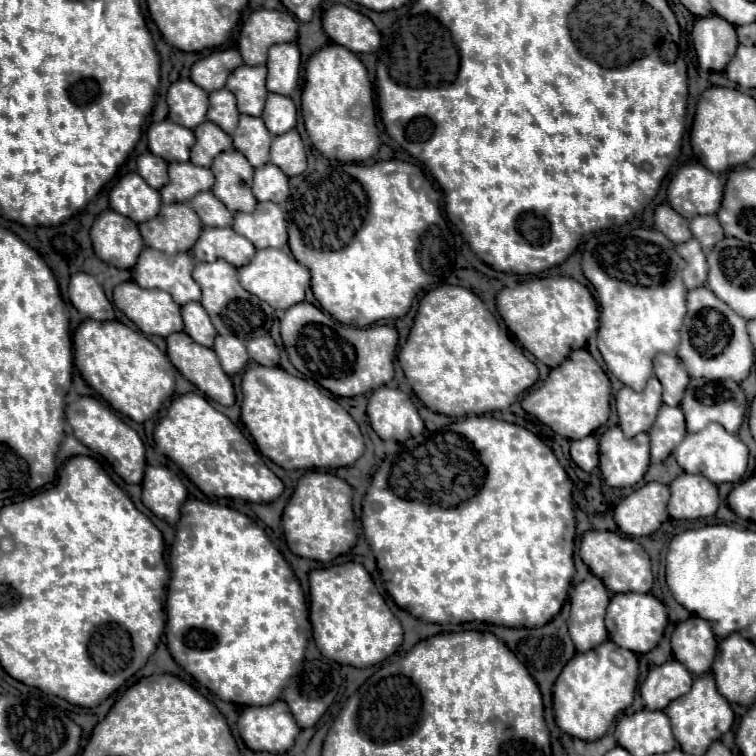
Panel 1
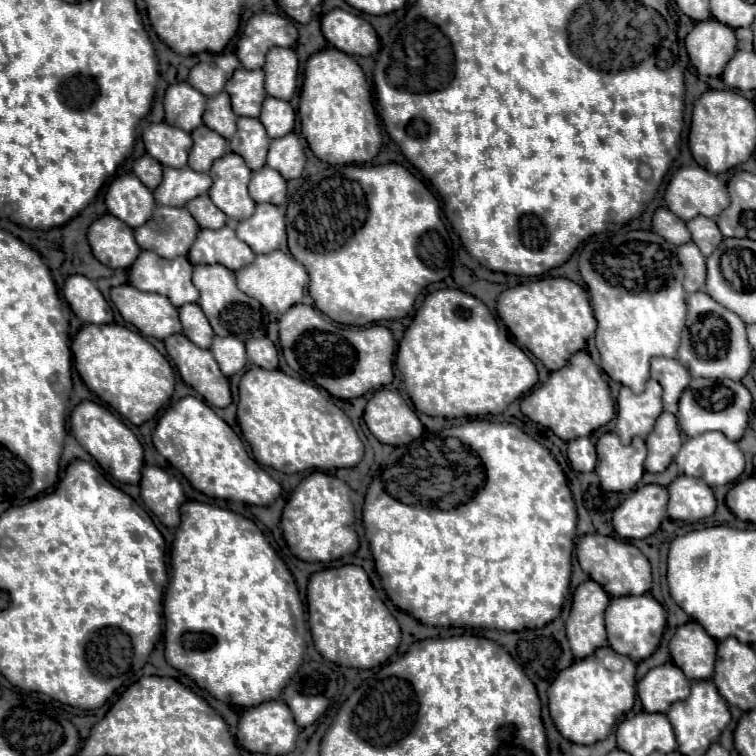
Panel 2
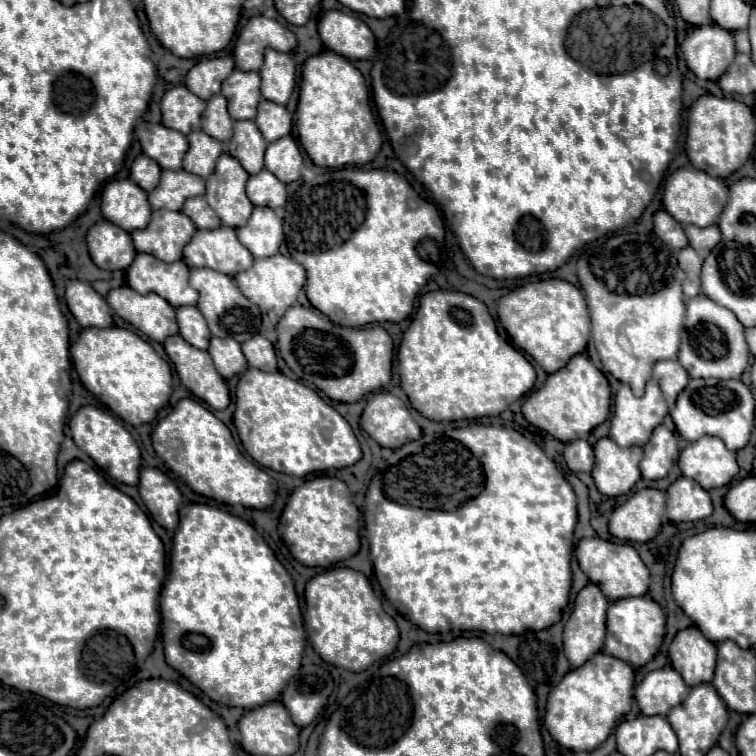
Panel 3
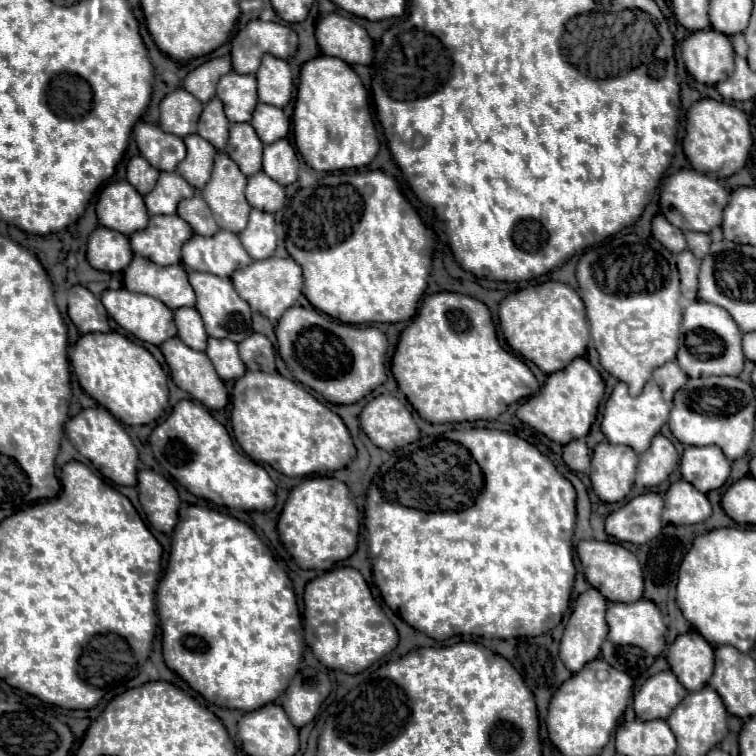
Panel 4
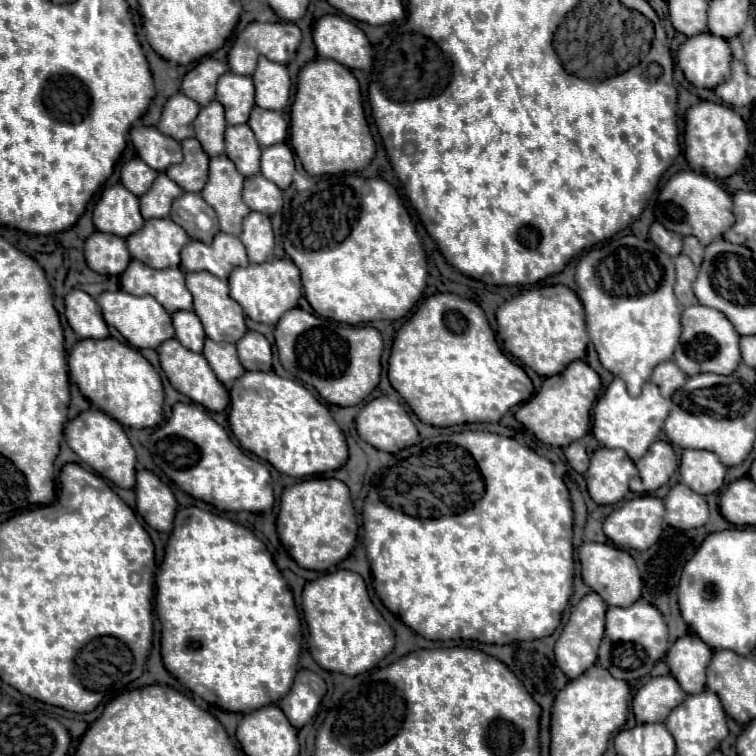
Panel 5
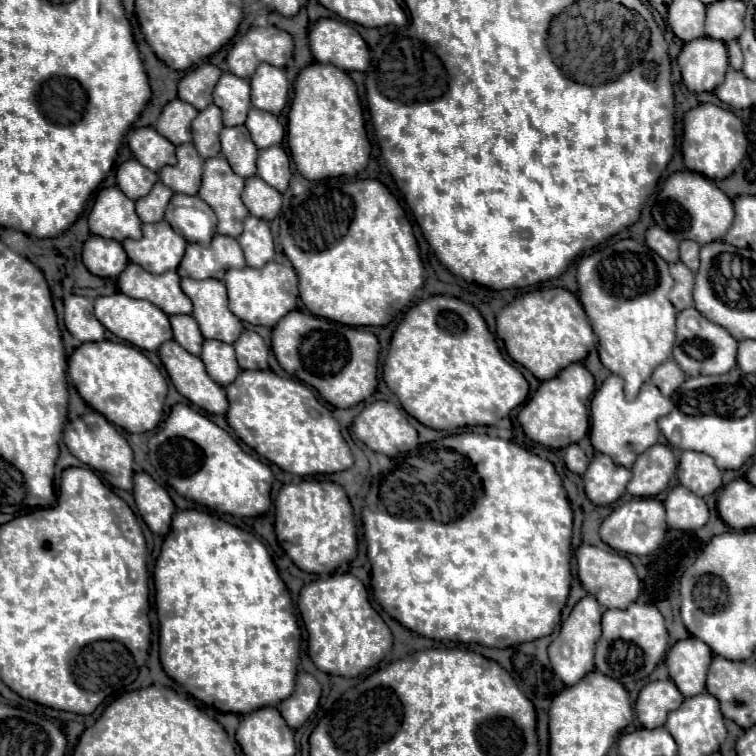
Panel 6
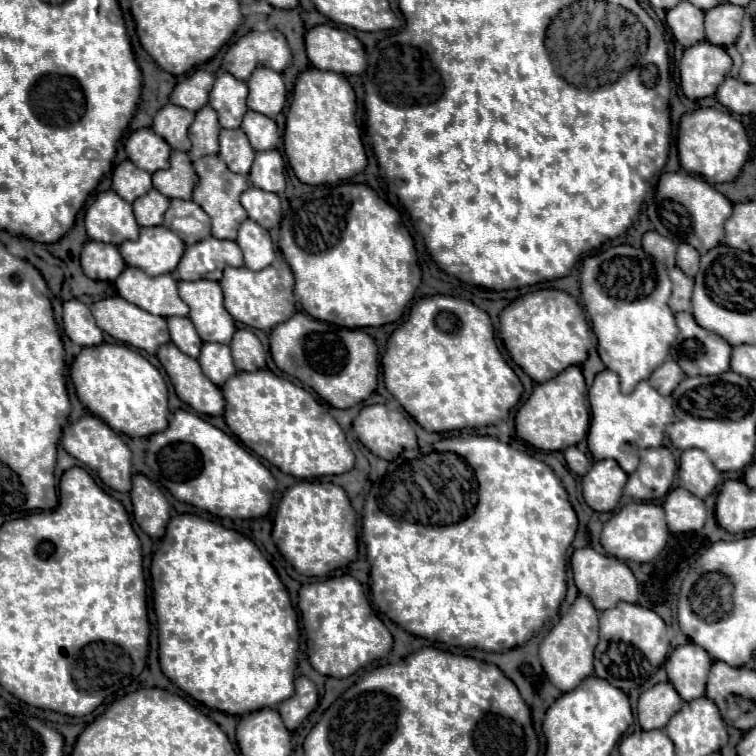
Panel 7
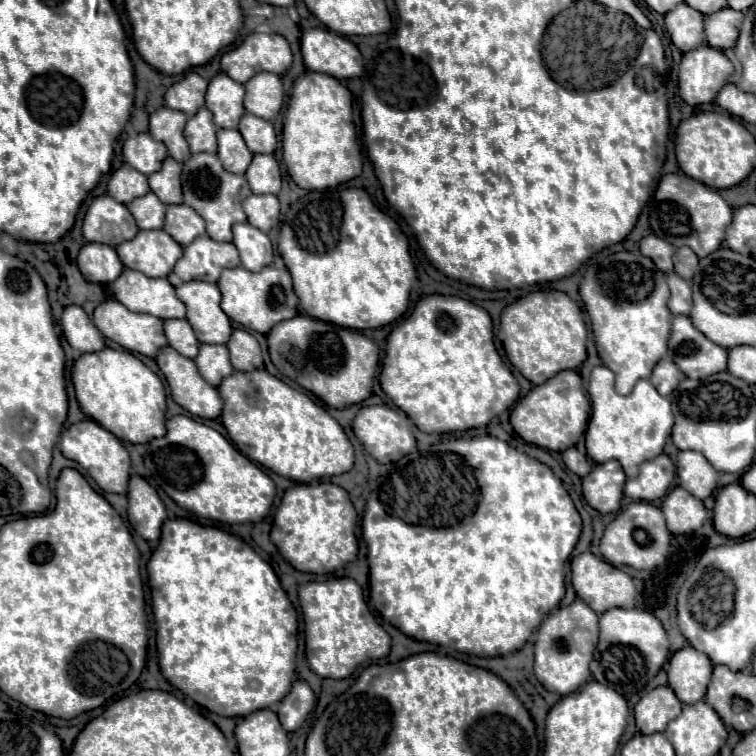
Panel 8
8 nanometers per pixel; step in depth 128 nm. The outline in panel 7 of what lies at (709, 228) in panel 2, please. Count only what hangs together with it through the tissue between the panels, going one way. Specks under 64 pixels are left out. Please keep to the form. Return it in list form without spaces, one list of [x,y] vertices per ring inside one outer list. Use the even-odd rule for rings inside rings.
[[[684,242],[678,244],[676,266],[678,266],[686,276],[696,276],[696,272],[698,272],[698,258],[700,258],[700,254],[696,252],[696,248],[692,248],[690,244],[684,244]]]

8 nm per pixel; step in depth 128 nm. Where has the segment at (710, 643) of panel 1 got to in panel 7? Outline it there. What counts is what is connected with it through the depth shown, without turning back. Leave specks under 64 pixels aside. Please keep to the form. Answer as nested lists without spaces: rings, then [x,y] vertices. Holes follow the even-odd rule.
[[[692,642],[678,646],[664,662],[670,684],[676,688],[676,692],[680,692],[680,698],[686,702],[704,696],[710,666],[712,658],[708,656],[708,652]]]

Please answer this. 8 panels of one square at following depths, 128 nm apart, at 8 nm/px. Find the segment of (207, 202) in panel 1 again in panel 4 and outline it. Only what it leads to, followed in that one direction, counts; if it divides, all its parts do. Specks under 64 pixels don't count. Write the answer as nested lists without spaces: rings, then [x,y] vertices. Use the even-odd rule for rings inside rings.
[[[198,192],[192,198],[186,198],[178,204],[178,216],[192,226],[194,234],[212,236],[218,232],[218,226],[212,220],[212,212]]]

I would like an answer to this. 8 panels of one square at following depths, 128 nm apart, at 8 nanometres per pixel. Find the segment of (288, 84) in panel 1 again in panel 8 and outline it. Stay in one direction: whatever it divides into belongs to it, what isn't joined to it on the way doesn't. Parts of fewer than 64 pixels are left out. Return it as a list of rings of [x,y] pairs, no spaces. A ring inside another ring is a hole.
[[[258,72],[246,84],[244,108],[248,114],[260,116],[264,120],[274,120],[284,102],[284,88],[276,74]]]

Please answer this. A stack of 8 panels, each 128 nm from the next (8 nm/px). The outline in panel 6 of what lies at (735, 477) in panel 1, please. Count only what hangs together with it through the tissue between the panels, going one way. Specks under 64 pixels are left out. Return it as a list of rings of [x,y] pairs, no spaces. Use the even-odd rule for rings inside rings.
[[[682,452],[678,464],[678,480],[696,496],[714,494],[722,484],[722,470],[702,452]]]

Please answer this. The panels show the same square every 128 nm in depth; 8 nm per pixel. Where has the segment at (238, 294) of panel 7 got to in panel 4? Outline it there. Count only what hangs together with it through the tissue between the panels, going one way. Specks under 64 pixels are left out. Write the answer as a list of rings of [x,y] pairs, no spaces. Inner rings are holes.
[[[272,256],[266,260],[256,260],[248,268],[238,268],[232,274],[232,284],[254,312],[276,322],[302,294],[302,268],[292,258]]]

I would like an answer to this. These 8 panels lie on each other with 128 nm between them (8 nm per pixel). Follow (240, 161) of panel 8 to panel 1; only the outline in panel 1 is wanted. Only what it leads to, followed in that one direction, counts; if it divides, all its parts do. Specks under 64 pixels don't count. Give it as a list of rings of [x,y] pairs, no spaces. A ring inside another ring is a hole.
[[[242,114],[238,128],[232,134],[232,140],[234,140],[234,148],[242,152],[254,168],[264,166],[270,160],[272,136],[268,128],[264,128],[262,118]]]

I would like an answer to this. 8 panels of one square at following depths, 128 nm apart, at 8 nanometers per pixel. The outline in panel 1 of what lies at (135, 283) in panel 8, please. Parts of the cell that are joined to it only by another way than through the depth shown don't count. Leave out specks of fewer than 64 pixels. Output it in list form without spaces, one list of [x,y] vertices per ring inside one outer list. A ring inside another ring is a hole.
[[[144,248],[132,268],[132,280],[140,288],[164,290],[176,304],[184,306],[192,300],[200,300],[200,286],[192,278],[192,268],[194,260],[186,252],[168,256],[154,248]]]

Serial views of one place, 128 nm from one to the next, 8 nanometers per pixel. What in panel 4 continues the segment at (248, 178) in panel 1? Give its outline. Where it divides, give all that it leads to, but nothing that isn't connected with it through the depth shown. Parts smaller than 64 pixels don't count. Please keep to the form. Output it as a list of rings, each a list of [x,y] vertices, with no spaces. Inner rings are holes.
[[[218,152],[212,178],[204,186],[202,196],[222,230],[238,234],[246,228],[248,212],[252,208],[244,198],[244,188],[246,176],[240,172],[236,162],[226,152]]]

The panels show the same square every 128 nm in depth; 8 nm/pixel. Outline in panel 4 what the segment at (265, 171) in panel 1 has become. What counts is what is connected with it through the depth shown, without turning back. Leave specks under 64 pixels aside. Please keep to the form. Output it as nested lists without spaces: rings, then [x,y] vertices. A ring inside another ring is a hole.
[[[264,172],[248,178],[246,200],[252,208],[260,208],[264,212],[278,212],[284,206],[284,188],[276,184]]]

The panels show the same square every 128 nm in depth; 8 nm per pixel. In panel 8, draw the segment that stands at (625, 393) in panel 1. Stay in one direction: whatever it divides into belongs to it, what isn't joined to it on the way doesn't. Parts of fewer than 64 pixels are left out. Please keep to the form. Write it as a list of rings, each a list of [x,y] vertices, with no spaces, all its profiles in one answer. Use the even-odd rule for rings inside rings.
[[[596,366],[590,374],[588,394],[592,402],[592,416],[586,430],[586,450],[588,456],[596,462],[618,460],[628,478],[638,476],[638,466],[646,460],[662,454],[666,438],[674,426],[674,416],[670,410],[670,400],[660,396],[652,388],[650,380],[638,380],[634,390],[628,396],[622,396],[614,390],[614,372],[606,366]]]

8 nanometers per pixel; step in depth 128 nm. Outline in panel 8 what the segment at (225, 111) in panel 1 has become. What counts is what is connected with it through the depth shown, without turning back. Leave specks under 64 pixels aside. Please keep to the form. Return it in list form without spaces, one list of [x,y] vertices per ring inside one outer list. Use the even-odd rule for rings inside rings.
[[[200,108],[186,122],[184,136],[190,144],[190,152],[216,152],[216,126],[212,124],[212,112],[208,108]]]

